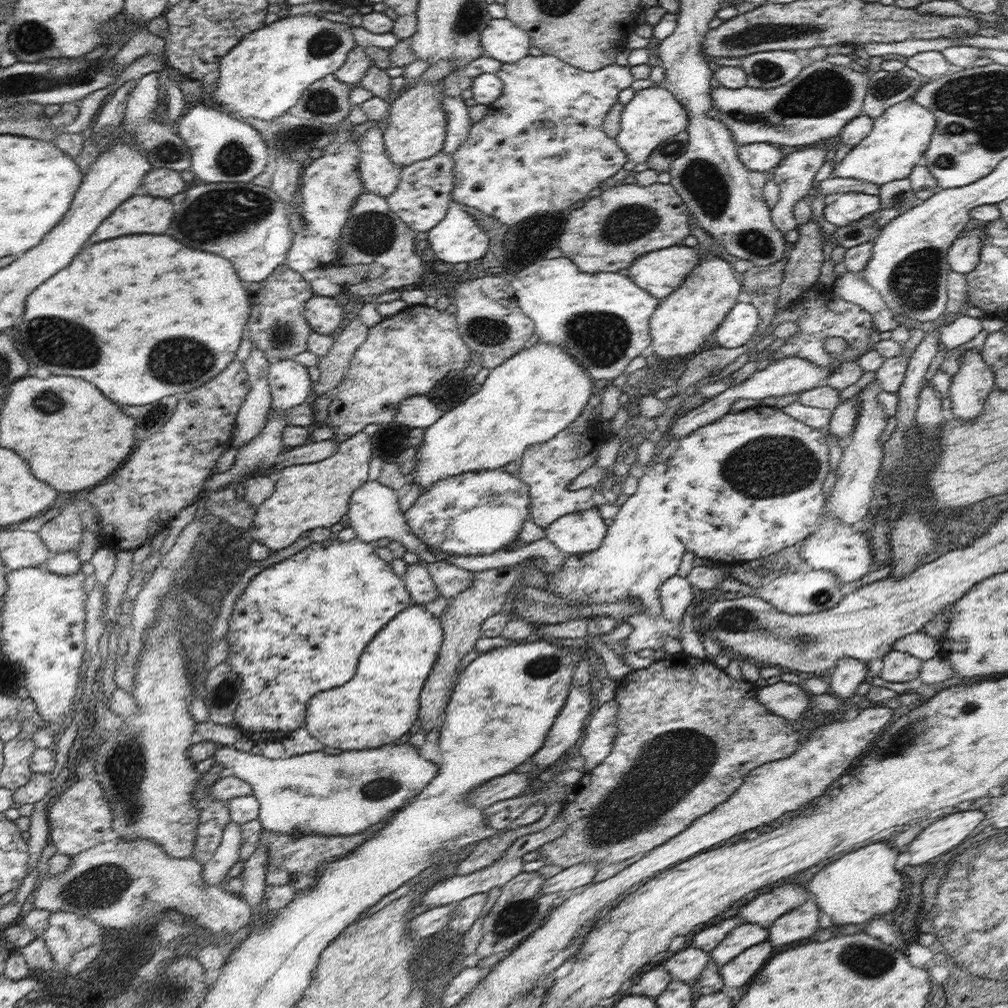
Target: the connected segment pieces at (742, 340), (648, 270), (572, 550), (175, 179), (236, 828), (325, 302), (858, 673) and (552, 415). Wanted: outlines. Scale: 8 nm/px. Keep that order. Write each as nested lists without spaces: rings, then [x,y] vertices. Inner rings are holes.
[[[738,302],[716,331],[716,342],[720,347],[738,348],[745,345],[760,324],[759,312],[754,305]]]
[[[674,245],[640,256],[629,266],[628,276],[658,300],[674,293],[701,259],[696,247]]]
[[[596,505],[558,517],[545,528],[545,537],[565,555],[589,553],[602,544],[607,528]]]
[[[152,169],[142,182],[141,191],[150,196],[161,196],[162,198],[172,198],[172,196],[182,193],[186,182],[182,179],[182,174],[171,169]]]
[[[230,821],[223,830],[222,840],[210,860],[203,864],[202,878],[210,886],[219,885],[228,870],[239,860],[242,842],[241,824]]]
[[[314,295],[306,301],[304,316],[314,332],[330,335],[342,326],[343,298]]]
[[[842,658],[834,669],[834,674],[828,678],[833,692],[842,699],[850,699],[855,695],[860,683],[868,680],[866,664],[851,658]]]
[[[538,342],[524,351],[518,351],[514,356],[511,356],[506,362],[498,365],[496,368],[490,370],[487,379],[480,388],[480,391],[472,393],[465,400],[454,408],[445,410],[444,414],[424,431],[424,440],[419,446],[417,452],[417,463],[413,476],[409,477],[409,481],[417,482],[421,486],[421,490],[426,490],[433,486],[435,482],[442,478],[450,478],[451,476],[458,476],[463,472],[472,472],[474,470],[496,470],[502,469],[509,462],[520,461],[523,457],[524,451],[536,444],[546,443],[548,440],[556,437],[560,431],[563,431],[567,426],[570,426],[578,416],[582,414],[584,407],[588,404],[589,398],[592,396],[592,382],[593,378],[587,373],[585,368],[579,365],[575,359],[576,356],[571,356],[569,352],[561,346],[561,344],[546,344],[545,342]]]

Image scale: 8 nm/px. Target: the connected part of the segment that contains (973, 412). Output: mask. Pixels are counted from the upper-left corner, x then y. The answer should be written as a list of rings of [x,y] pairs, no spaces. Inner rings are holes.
[[[980,349],[967,350],[949,388],[952,407],[948,415],[965,421],[976,418],[995,386],[995,372],[984,362]]]

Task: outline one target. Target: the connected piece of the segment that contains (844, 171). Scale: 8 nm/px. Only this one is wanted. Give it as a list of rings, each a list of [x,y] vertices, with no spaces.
[[[913,97],[887,108],[873,120],[873,129],[862,142],[853,146],[849,154],[836,166],[833,175],[837,178],[854,178],[876,185],[909,178],[912,170],[923,161],[929,148],[931,134],[936,126],[936,117]]]

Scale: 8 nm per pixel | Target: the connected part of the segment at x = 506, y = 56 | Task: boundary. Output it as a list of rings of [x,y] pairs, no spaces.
[[[494,18],[481,32],[481,47],[485,54],[502,63],[518,62],[528,55],[530,36],[508,18]]]

